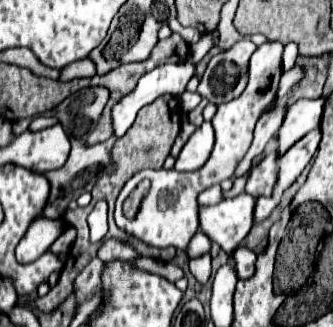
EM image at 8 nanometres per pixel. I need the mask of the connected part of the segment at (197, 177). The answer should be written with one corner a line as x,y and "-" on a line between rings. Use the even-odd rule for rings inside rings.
266,41
254,51
254,55
250,59
250,69
248,69
250,79
248,79
244,93
234,101
218,105
218,113
212,119
212,125
216,131
216,145
214,145
210,159
200,169
196,169
192,173
178,173
174,167
172,169
144,169
126,181
124,189
118,195
116,211
114,211
114,221
124,233
140,239
148,247
166,249
166,247
174,245
176,249
182,249
182,251
188,249
188,243
200,225
196,197
212,185
220,185
226,179
234,179
234,171
236,171
238,163
244,159
246,151
252,145
254,125
256,125
258,117
276,99
278,83
282,77
282,53
284,53
284,45
280,41
-
142,179
150,179
152,187
150,187
148,195
142,199
138,213
130,219
124,215
122,205

